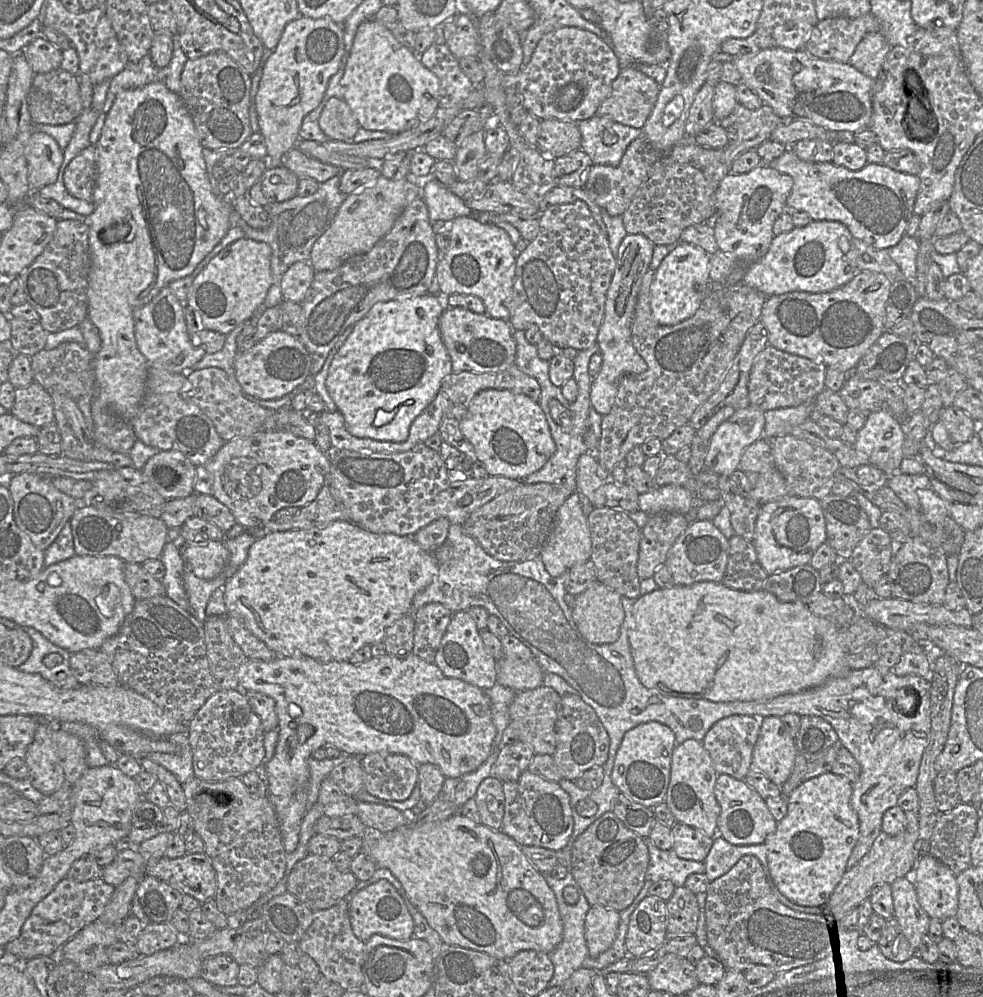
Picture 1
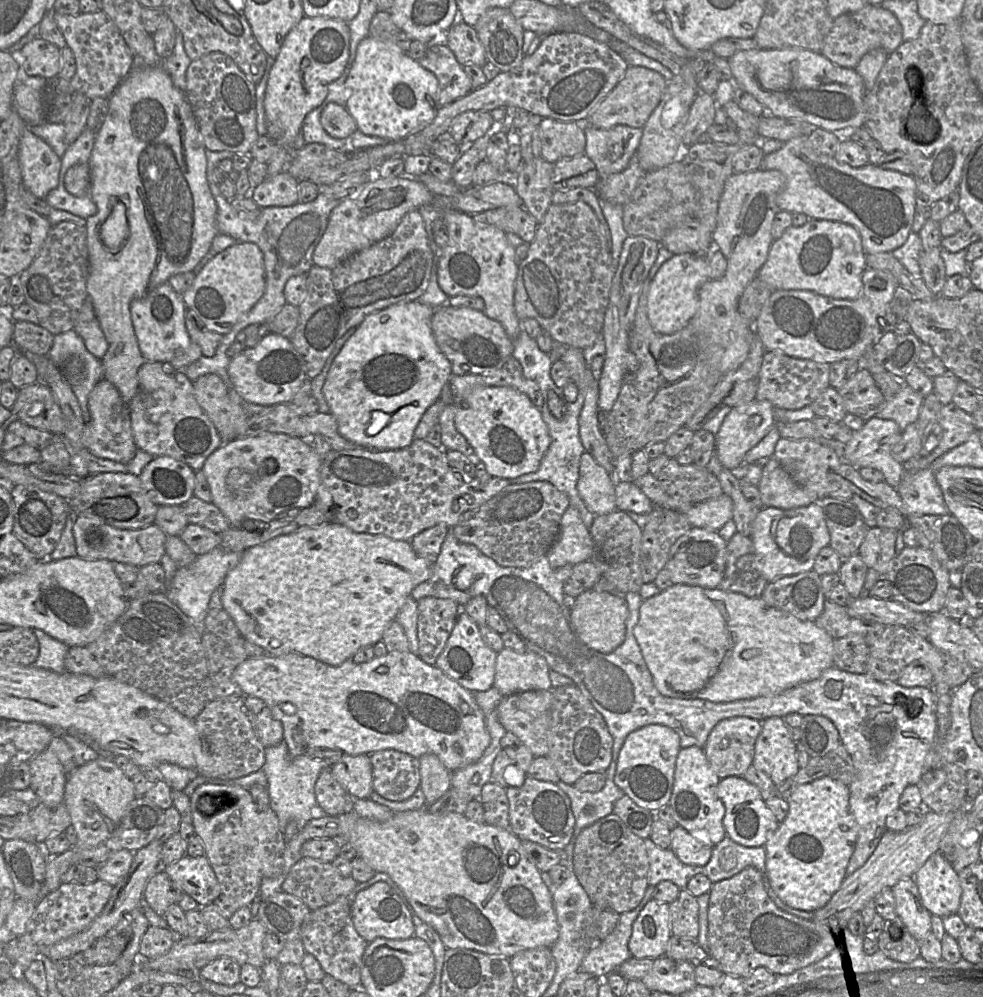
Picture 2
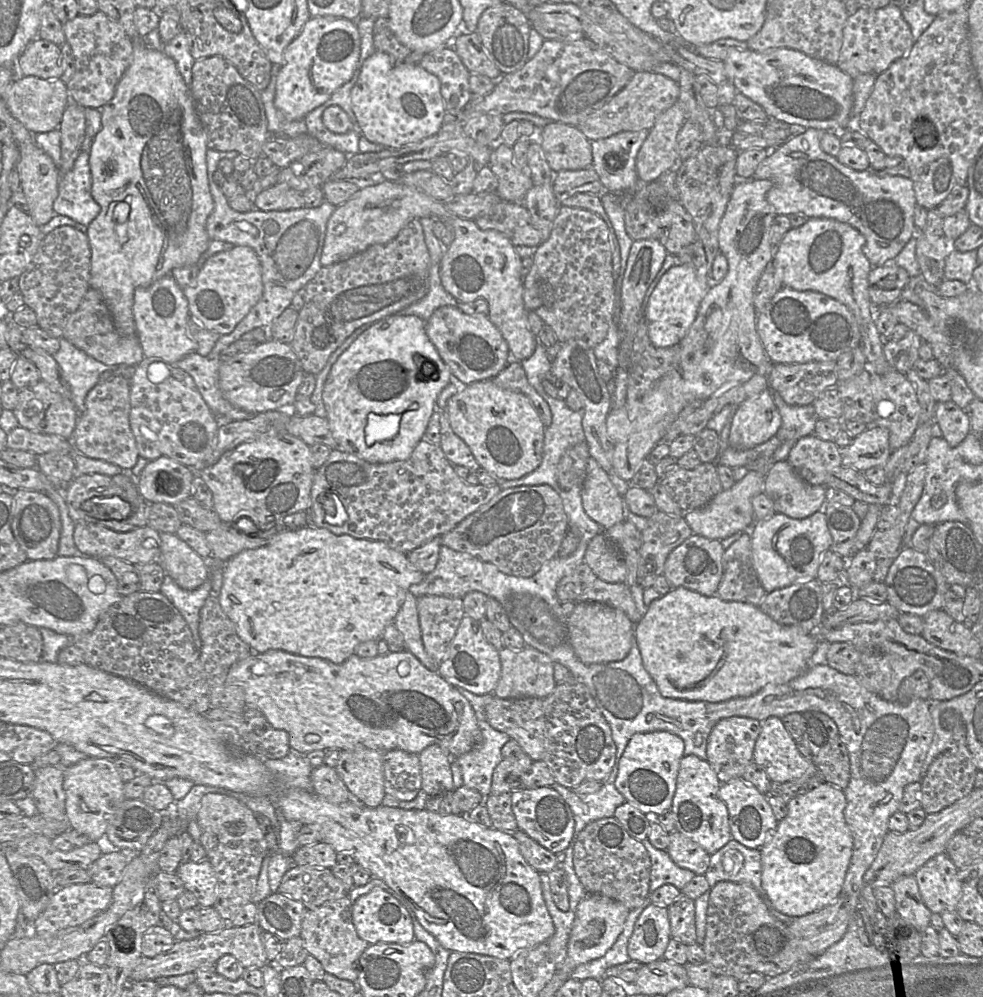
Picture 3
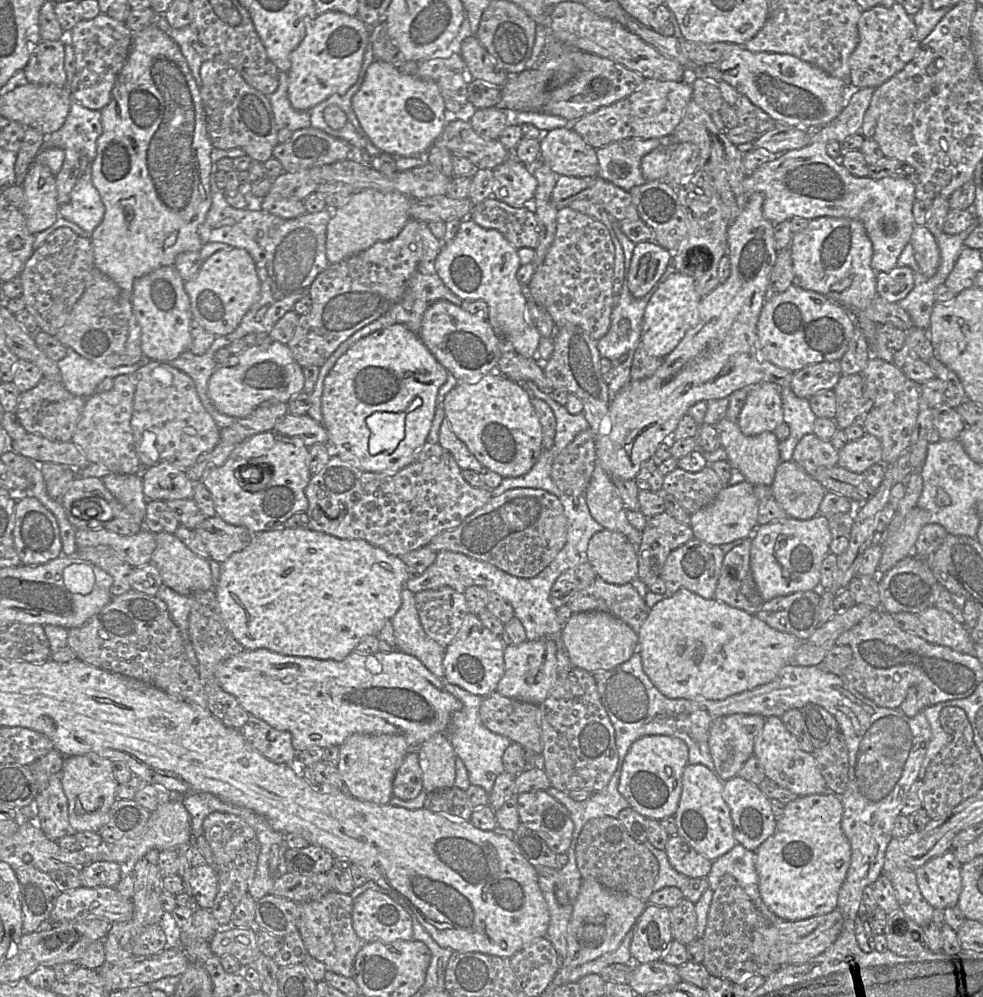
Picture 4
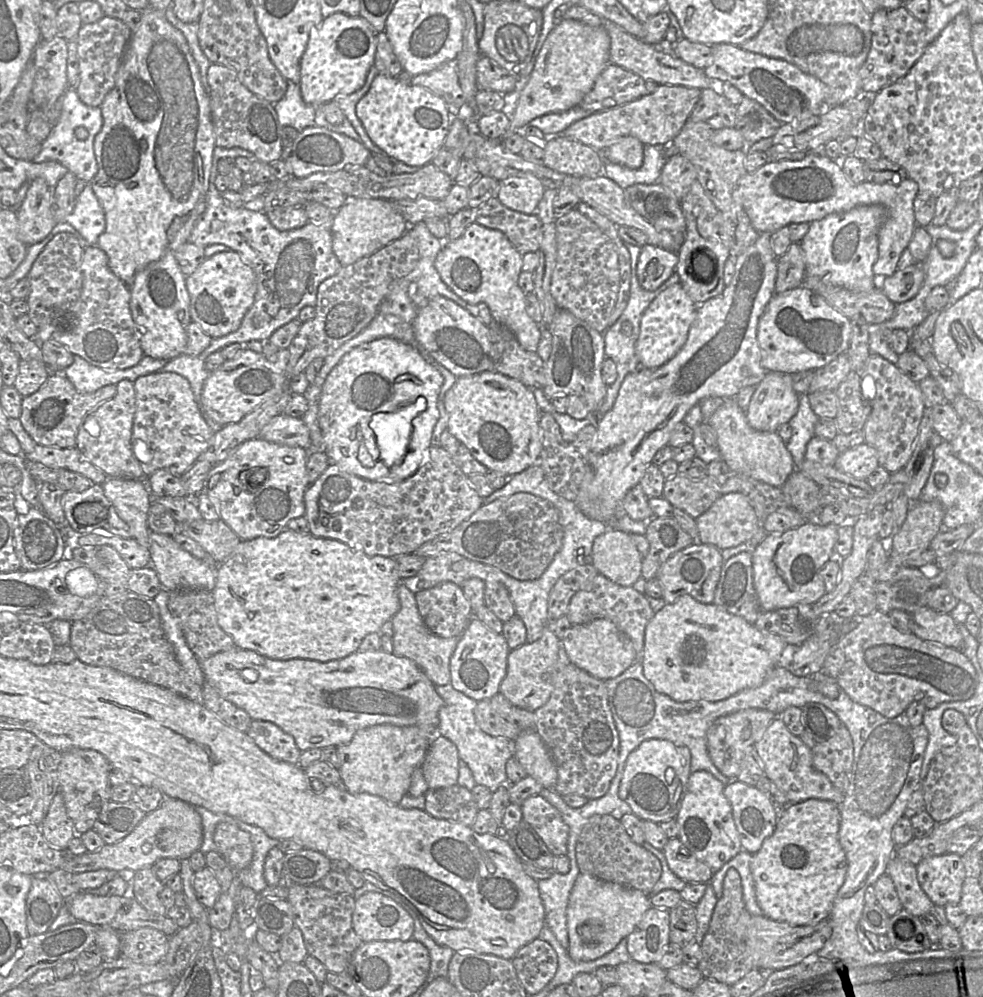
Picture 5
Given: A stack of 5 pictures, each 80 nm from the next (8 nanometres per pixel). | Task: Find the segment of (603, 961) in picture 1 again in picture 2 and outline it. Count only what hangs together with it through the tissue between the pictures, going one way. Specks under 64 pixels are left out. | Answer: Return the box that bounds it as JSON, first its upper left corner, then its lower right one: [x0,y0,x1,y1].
[579,907,643,978]

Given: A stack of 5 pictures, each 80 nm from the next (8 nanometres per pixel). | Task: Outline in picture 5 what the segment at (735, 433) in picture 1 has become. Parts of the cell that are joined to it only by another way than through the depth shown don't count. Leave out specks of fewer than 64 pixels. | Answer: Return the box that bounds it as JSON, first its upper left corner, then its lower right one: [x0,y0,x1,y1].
[746,372,799,432]

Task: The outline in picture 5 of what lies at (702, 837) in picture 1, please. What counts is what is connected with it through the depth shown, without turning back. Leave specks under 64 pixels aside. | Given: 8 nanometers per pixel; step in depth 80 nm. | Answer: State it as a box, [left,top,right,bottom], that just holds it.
[662,837,714,884]

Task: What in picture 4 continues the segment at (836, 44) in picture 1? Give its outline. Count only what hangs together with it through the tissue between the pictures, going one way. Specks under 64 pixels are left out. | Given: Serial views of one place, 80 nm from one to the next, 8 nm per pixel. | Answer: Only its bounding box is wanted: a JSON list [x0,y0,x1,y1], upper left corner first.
[850,3,920,89]

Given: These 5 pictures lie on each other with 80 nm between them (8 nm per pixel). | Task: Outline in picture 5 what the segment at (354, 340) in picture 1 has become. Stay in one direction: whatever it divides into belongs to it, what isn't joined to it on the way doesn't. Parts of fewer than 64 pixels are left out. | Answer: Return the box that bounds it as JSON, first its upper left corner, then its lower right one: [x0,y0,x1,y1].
[318,337,443,484]

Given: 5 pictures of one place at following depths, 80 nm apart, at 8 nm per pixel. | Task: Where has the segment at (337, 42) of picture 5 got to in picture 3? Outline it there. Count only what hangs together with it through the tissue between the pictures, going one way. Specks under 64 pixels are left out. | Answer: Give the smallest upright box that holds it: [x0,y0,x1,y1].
[275,16,361,120]

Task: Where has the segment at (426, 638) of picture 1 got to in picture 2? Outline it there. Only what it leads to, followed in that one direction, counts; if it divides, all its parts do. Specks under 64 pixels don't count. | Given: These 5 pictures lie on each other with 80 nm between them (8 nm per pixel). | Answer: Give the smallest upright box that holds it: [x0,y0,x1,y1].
[418,597,463,665]

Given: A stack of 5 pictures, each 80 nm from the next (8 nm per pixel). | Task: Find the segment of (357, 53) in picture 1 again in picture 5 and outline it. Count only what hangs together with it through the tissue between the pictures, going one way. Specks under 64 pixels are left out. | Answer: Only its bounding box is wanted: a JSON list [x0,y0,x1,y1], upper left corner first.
[356,73,455,167]

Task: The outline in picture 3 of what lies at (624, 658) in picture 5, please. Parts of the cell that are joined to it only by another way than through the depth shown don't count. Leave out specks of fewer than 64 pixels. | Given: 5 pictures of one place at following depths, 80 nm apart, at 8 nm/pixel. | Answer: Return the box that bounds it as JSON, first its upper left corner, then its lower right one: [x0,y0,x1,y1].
[567,602,635,664]

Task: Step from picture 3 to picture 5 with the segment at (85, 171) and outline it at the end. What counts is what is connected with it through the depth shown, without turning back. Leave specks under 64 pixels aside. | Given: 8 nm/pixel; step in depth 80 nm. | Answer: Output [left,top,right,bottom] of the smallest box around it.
[65,184,105,245]

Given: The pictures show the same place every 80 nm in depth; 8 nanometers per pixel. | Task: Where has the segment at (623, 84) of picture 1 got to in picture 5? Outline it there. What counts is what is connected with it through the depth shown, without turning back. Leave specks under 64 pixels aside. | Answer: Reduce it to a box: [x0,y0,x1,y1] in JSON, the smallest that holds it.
[562,85,701,152]

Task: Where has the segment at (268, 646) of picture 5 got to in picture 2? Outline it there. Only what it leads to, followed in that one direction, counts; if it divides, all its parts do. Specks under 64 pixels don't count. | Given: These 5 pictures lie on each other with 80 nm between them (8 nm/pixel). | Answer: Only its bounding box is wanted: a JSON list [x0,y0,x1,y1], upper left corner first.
[222,523,433,666]

